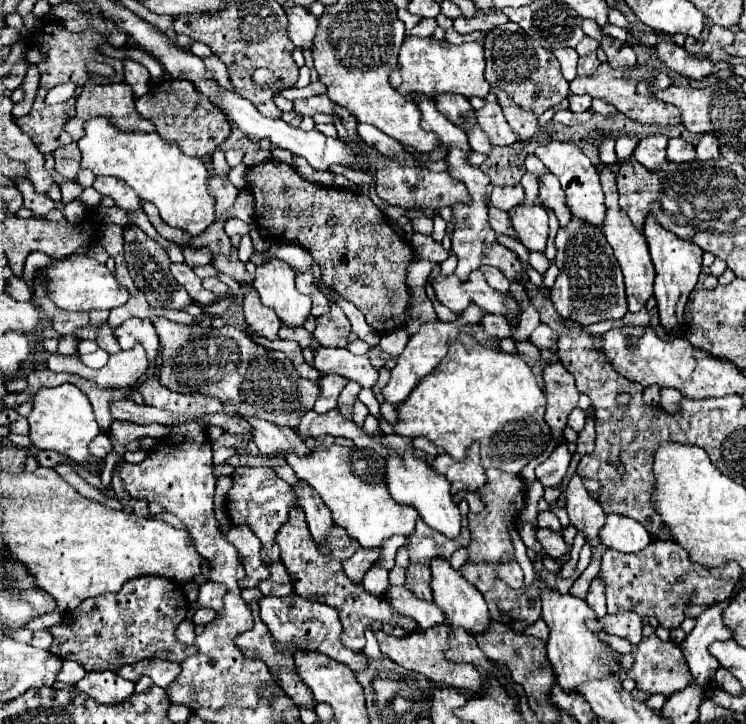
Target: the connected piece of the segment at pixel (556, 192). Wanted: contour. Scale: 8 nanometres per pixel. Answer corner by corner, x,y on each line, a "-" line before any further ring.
547,173
543,175
543,179
539,181
539,199
551,207
561,223
561,227
565,227
571,219
571,211
567,211
567,201
563,195
563,189
559,185
559,179
555,179
555,175

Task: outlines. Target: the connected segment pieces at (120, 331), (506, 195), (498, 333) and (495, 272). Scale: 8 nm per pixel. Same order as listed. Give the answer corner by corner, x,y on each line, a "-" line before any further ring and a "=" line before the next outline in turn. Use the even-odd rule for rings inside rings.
127,319
127,323
121,323
113,335
117,337
117,343
123,347
123,349
131,349
137,341
143,343
143,347
147,349
147,355
149,355
149,367
153,369
155,367
155,357
159,355
157,347
159,347
159,339
157,339
157,333
155,333
155,327
149,319
=
517,185
517,187
493,187
491,197
489,197
491,205
497,209
503,209
503,211
511,211
519,203
523,203
523,199
525,199
525,193
523,193
521,185
=
487,313
481,321
481,325
485,327
487,333
503,339
503,337
511,337
511,325
507,323
507,319
503,319
503,315
491,315
=
483,265
481,267
481,271
483,271
483,275
485,275
485,279
487,279
487,283
495,289
495,291
503,291
503,293
509,293
509,287
511,287
511,283
509,283
509,279
499,271
499,269
495,269
495,267
489,267
489,265

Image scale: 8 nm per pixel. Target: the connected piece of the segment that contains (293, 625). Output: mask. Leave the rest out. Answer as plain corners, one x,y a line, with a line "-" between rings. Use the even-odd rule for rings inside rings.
291,595
291,597
263,597
259,601
259,609
261,609
259,617
269,627
273,639
285,643
291,653
295,649
313,649
321,651
323,655
329,655
339,663
345,663
353,671
367,669
367,657
363,653
353,653
341,643
339,635
343,629
339,623
339,613
335,613
335,607
303,599
299,595

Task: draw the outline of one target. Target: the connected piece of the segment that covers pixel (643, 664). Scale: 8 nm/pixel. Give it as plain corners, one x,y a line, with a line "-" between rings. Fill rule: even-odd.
649,623
643,625
643,639
637,647
635,663
627,675
637,681
639,689
649,691
649,693
663,693
667,697
675,691
681,691
683,687
687,687
691,683
691,673
689,673
689,667
685,663
685,657
683,657
679,645
673,641
661,641

